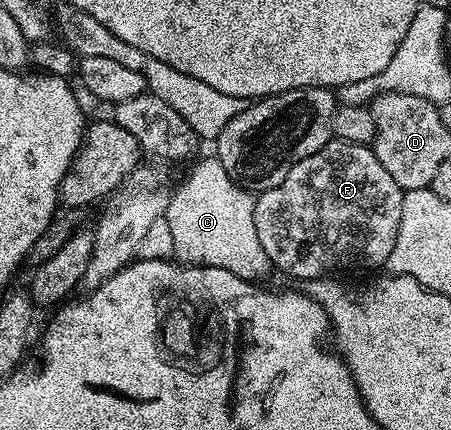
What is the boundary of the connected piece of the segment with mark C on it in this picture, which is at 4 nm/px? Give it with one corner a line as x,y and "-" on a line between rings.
209,157
194,164
192,172
181,181
177,191
171,192
168,200
166,216
174,236
175,258
185,265
230,269
230,273
243,279
264,281
260,279
267,277
273,265
266,257
266,249
262,249
262,241
258,241
258,229
254,229
255,204
253,192
245,191
236,180
231,179
226,169
222,169
219,159

